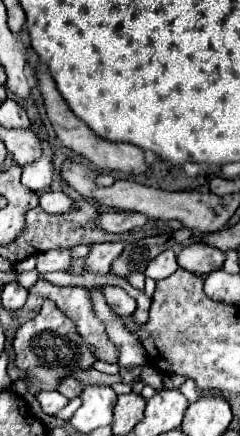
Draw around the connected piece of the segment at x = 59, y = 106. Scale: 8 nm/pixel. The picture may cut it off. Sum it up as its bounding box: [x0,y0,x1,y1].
[37,66,147,172]

